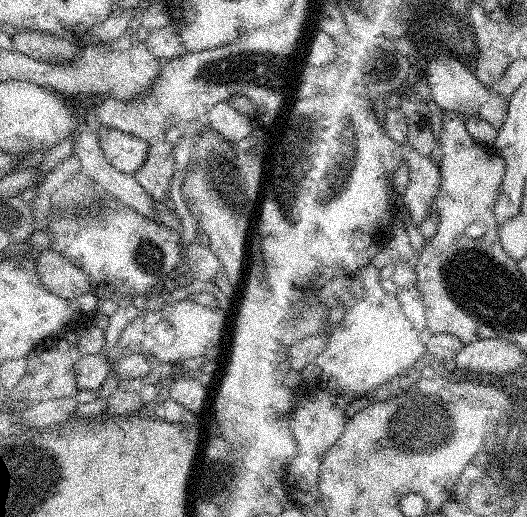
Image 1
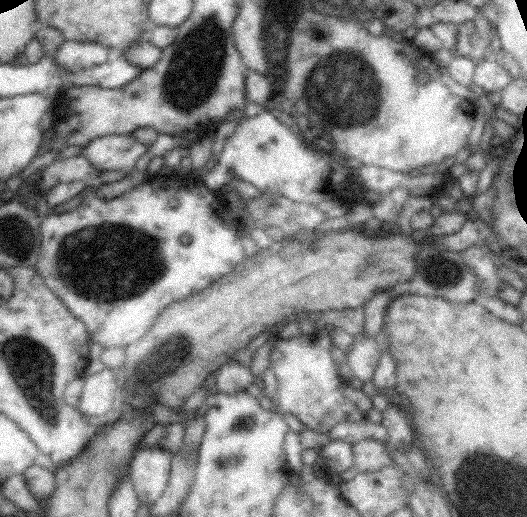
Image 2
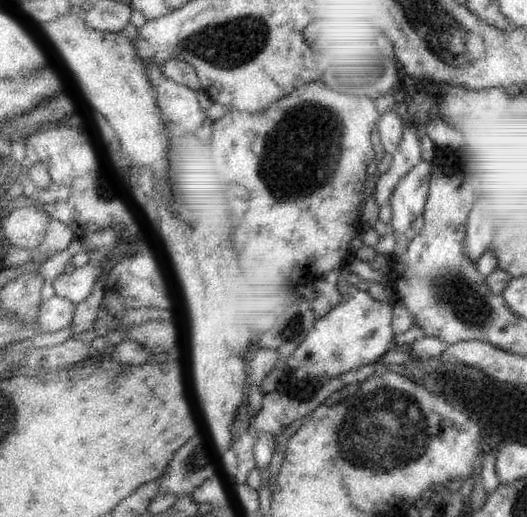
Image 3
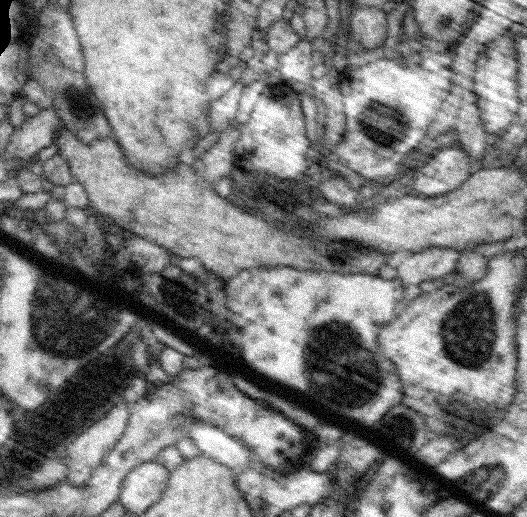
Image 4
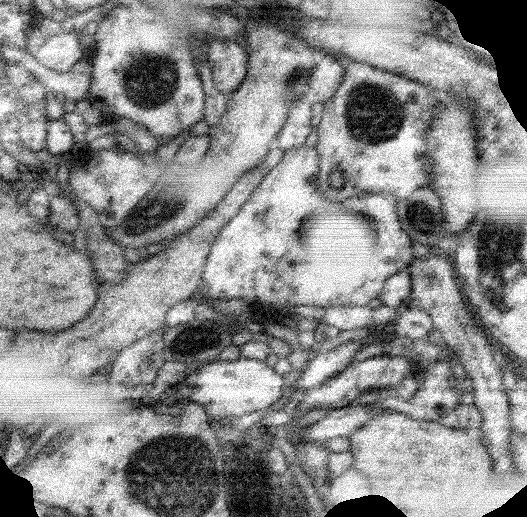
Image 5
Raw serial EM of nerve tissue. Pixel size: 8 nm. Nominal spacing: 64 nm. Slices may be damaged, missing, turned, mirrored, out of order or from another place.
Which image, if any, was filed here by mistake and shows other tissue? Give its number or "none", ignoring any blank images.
none

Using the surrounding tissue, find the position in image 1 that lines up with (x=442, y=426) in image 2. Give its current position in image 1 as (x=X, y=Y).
(x=98, y=447)

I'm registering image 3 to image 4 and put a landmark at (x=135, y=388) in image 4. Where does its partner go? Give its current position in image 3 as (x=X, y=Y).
(x=437, y=343)

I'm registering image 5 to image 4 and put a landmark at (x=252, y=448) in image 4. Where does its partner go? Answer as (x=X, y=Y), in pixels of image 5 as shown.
(x=386, y=393)

